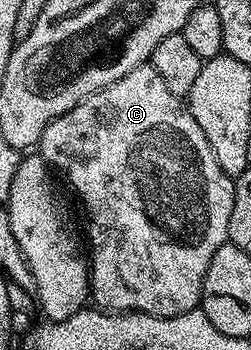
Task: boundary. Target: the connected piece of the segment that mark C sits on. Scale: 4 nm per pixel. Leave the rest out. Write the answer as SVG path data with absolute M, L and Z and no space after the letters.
M150 62L129 70L125 78L117 78L117 82L109 82L109 86L89 94L89 98L77 102L77 106L61 114L61 118L53 118L53 122L45 126L45 134L41 134L37 152L56 173L62 176L63 172L62 179L64 181L67 179L71 183L72 190L79 195L79 200L83 203L84 210L87 211L85 240L89 245L90 299L94 307L105 312L144 312L150 316L176 316L196 311L200 307L209 262L213 254L217 254L220 246L228 243L229 240L227 231L229 230L229 218L233 214L235 181L225 174L225 170L221 170L221 166L217 166L217 158L213 158L213 150L209 150L209 142L205 134L201 134L201 126L197 126L193 114L187 109L181 97L173 94L169 86L165 86L161 74L157 74L157 70Z

